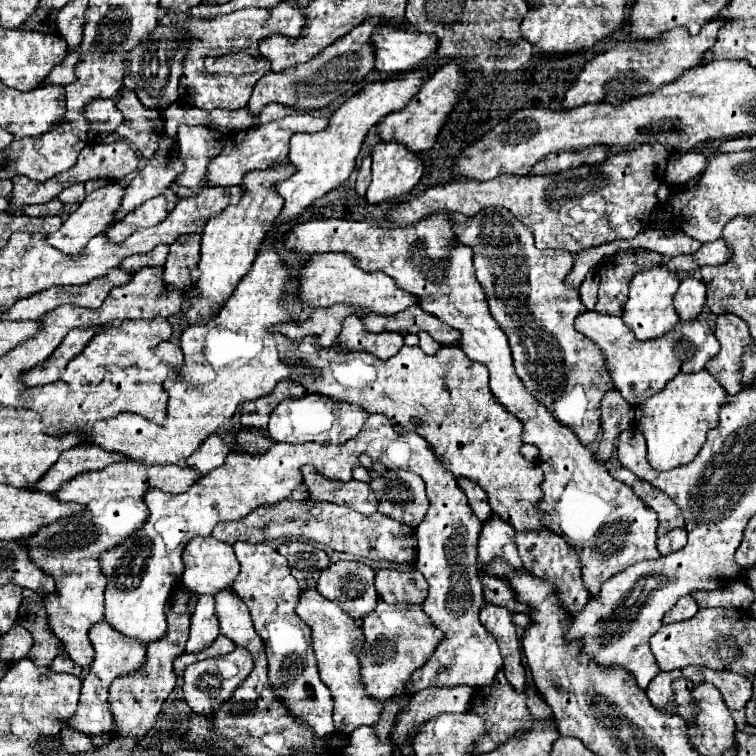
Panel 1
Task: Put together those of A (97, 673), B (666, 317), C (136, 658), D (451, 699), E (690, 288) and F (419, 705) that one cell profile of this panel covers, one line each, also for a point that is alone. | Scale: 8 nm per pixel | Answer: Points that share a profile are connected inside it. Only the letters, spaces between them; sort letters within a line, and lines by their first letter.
A C
B
D F
E

